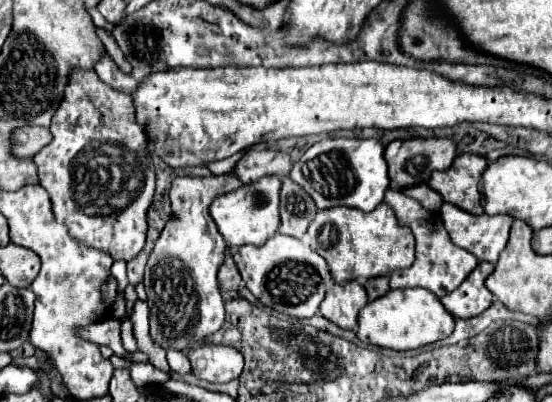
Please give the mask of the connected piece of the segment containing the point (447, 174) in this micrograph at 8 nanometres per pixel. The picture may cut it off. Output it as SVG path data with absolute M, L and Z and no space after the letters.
M460 154L454 158L448 170L434 172L428 180L428 186L432 186L444 198L444 202L456 204L470 214L484 214L478 184L486 166L488 162L484 156Z

